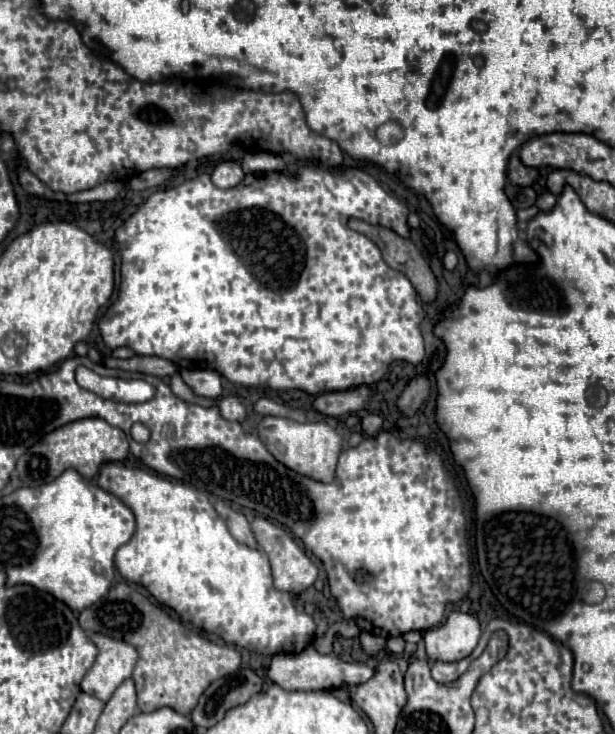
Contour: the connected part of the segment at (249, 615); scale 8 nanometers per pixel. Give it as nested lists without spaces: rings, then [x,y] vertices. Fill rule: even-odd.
[[[107,462],[105,466],[101,466],[97,484],[99,484],[105,492],[115,494],[117,498],[121,498],[121,502],[125,502],[125,506],[129,506],[129,508],[133,510],[135,520],[137,520],[137,528],[135,528],[133,538],[131,538],[125,546],[121,546],[121,548],[117,550],[117,554],[115,554],[115,566],[117,566],[117,570],[121,572],[121,576],[123,576],[127,582],[135,582],[135,584],[145,586],[145,588],[155,596],[157,602],[161,602],[161,604],[173,608],[183,620],[191,622],[191,624],[197,626],[197,628],[203,628],[207,634],[215,634],[215,636],[223,638],[225,642],[237,644],[237,646],[247,648],[247,650],[251,650],[251,652],[259,652],[259,654],[281,654],[281,652],[289,652],[289,654],[295,654],[295,652],[301,652],[305,646],[309,646],[309,644],[313,642],[313,638],[315,638],[315,622],[313,622],[313,618],[307,616],[305,612],[299,612],[299,610],[293,606],[289,592],[281,592],[281,590],[277,590],[277,588],[273,586],[267,554],[261,552],[261,550],[251,550],[251,548],[247,548],[245,544],[239,544],[239,542],[229,534],[225,522],[223,522],[221,516],[215,512],[215,508],[213,508],[213,504],[209,502],[208,494],[205,491],[199,490],[192,484],[187,484],[187,482],[175,478],[169,480],[169,478],[163,475],[145,472],[145,470],[139,470],[139,468],[130,468],[120,462]]]

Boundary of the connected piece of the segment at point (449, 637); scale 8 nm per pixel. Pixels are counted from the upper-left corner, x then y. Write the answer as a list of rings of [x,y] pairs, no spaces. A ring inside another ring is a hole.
[[[451,612],[443,626],[425,632],[427,656],[437,662],[459,662],[473,652],[479,636],[481,626],[477,618],[463,612]]]

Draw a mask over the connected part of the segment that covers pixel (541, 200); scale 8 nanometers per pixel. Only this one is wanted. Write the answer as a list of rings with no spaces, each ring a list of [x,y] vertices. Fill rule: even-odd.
[[[550,192],[538,194],[535,205],[543,212],[550,211],[557,202],[557,197]]]

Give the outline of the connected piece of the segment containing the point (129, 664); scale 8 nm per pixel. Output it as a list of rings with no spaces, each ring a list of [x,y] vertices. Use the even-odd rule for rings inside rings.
[[[91,634],[89,638],[97,646],[99,654],[95,664],[83,678],[81,690],[107,702],[117,686],[131,678],[137,662],[137,650],[131,644],[103,634]]]

